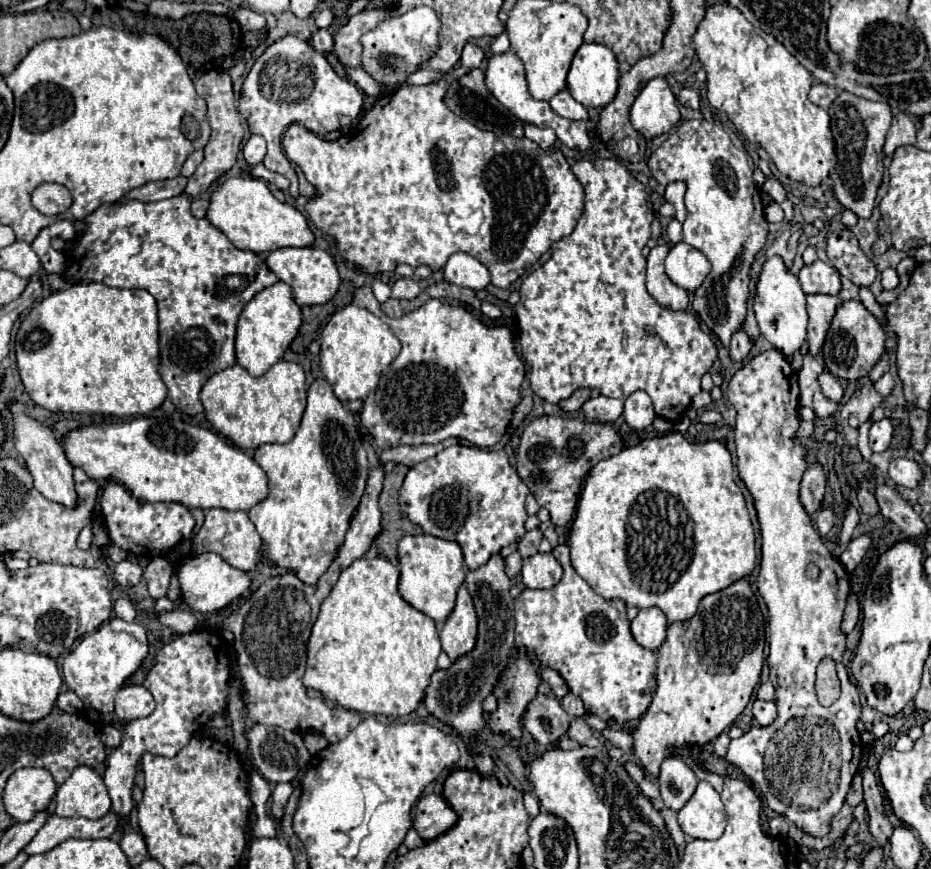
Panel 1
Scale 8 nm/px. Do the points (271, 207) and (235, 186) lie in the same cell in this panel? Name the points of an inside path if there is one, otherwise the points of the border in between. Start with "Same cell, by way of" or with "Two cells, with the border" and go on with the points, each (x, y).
Same cell, by way of (254, 193)

